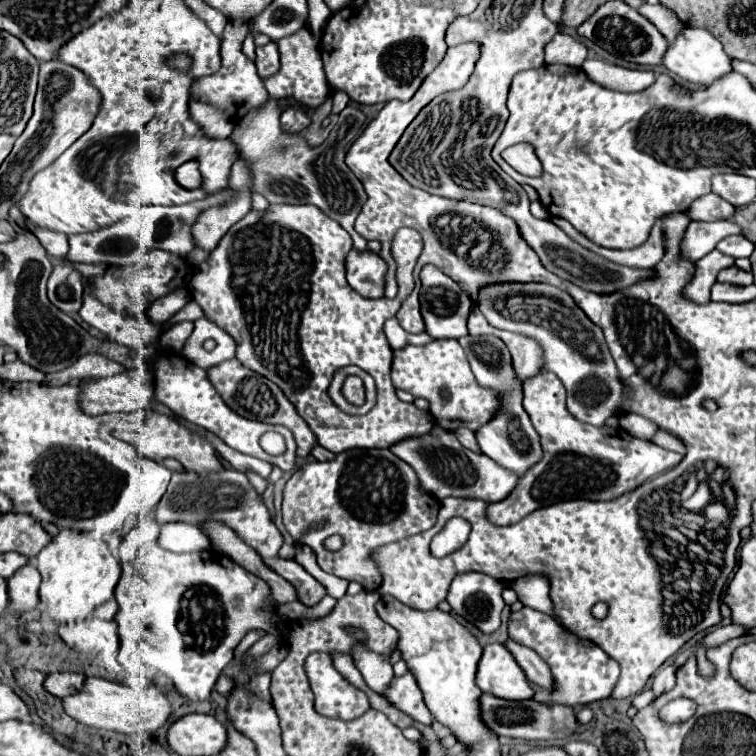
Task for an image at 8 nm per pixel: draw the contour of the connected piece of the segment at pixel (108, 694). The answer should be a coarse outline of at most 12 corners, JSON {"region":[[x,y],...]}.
{"region":[[87,678],[63,698],[83,726],[155,732],[171,704],[155,684]]}

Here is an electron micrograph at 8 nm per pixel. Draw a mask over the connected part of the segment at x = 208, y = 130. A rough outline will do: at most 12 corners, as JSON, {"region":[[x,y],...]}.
{"region":[[193,100],[191,120],[207,138],[229,138],[233,124],[209,104]]}

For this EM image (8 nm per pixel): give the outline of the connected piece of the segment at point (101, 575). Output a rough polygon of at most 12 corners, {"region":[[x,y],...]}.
{"region":[[61,530],[37,556],[53,624],[115,598],[119,560],[101,538]]}

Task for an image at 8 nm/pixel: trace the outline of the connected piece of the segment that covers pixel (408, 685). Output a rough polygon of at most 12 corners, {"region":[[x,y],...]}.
{"region":[[407,670],[387,684],[391,706],[429,726],[433,722],[415,676]]}

